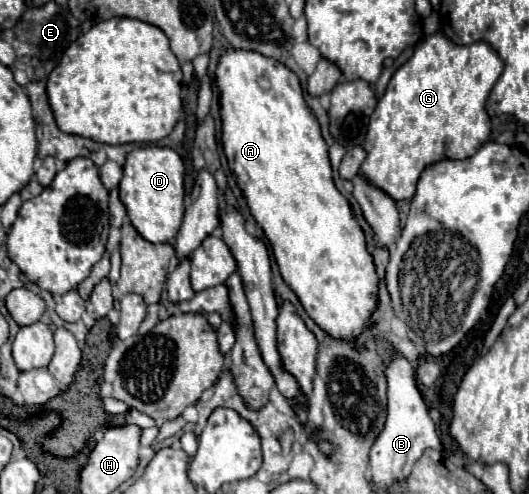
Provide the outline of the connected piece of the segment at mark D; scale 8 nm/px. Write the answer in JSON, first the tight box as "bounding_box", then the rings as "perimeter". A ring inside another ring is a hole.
{"bounding_box":[120,147,184,243],"perimeter":[[[140,147],[134,149],[126,157],[124,165],[124,177],[120,181],[120,199],[128,211],[128,217],[136,231],[150,243],[168,243],[176,237],[182,225],[182,215],[184,215],[184,163],[180,155],[174,149],[168,147]]]}

